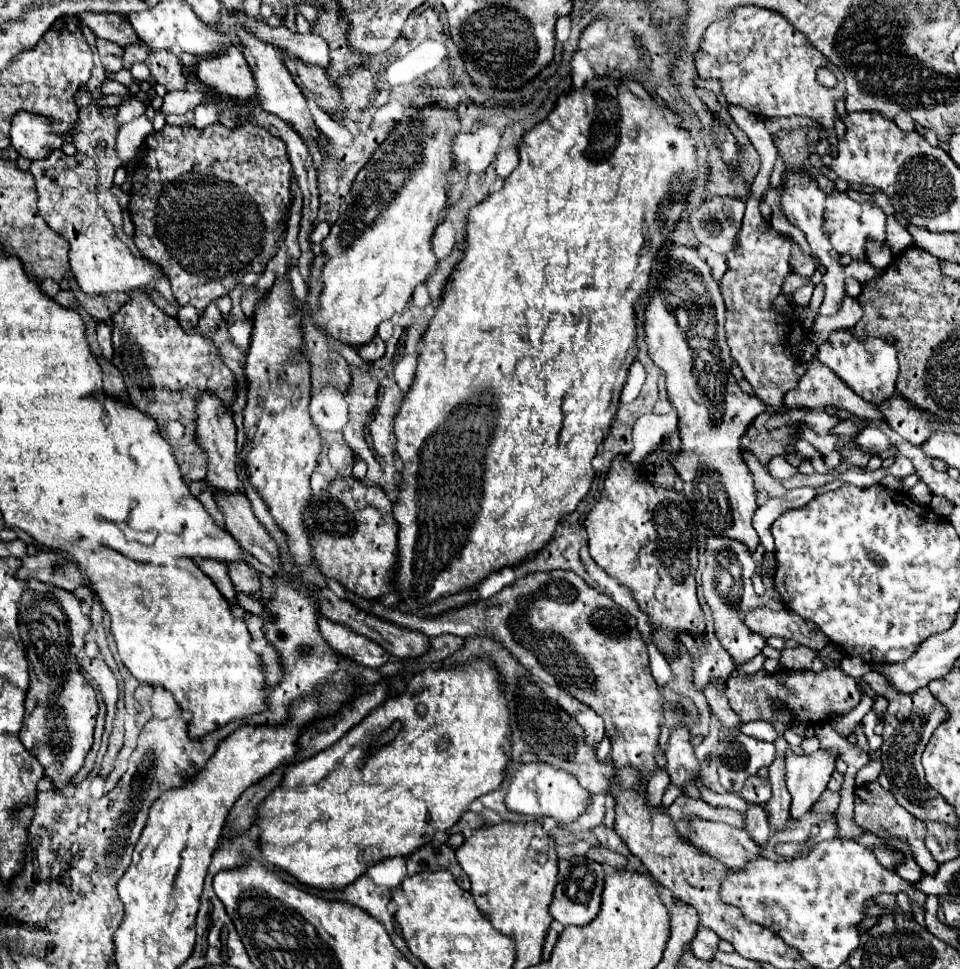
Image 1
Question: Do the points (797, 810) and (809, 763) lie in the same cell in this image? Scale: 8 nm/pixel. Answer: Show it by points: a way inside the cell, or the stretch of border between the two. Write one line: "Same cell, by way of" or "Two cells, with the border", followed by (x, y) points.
Same cell, by way of (804, 785)

